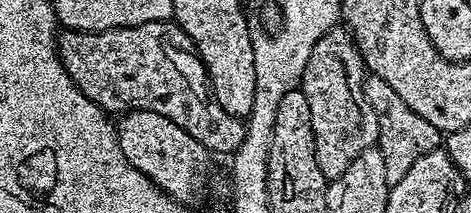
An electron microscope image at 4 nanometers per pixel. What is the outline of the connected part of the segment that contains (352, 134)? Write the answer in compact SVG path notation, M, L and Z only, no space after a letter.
M346 28L330 29L317 39L313 55L309 55L309 63L305 63L301 88L305 99L309 99L317 167L321 167L329 179L341 176L361 151L372 148L379 140L377 115L375 109L369 107L369 99L365 99L364 80L363 57Z

